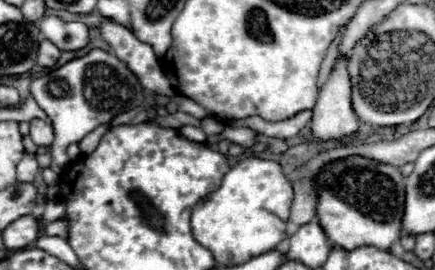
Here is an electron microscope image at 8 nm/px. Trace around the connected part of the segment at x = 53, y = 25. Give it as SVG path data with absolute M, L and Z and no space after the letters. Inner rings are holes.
M44 17L38 23L42 35L52 41L60 51L78 51L84 49L90 41L88 27L80 21L62 21L60 17Z

